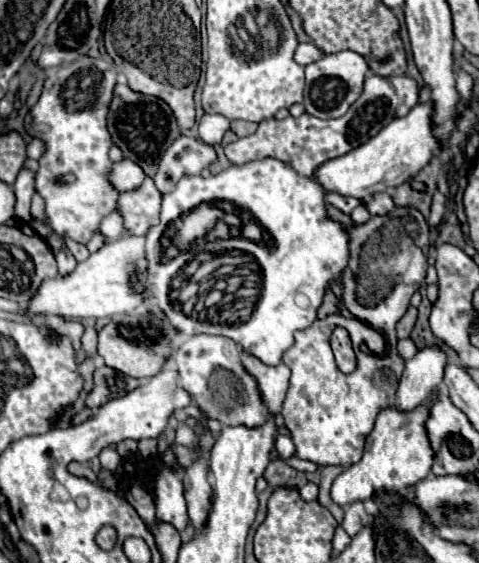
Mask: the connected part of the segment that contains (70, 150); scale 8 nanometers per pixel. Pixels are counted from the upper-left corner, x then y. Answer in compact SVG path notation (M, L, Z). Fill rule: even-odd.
M85 57L77 63L63 65L47 77L37 105L25 117L27 131L47 143L47 151L39 159L37 171L37 193L47 205L45 221L29 221L43 239L55 233L61 239L71 237L73 241L87 245L91 235L99 229L101 219L117 207L119 193L107 179L111 169L107 151L113 145L107 131L107 111L115 79L117 71L105 59ZM65 173L73 173L75 181L69 185L57 185L55 179Z

